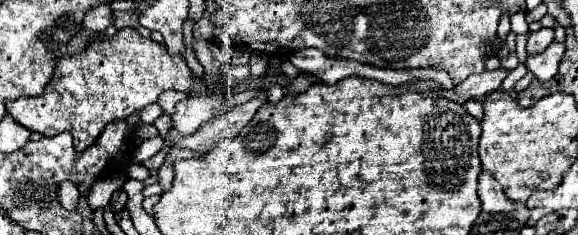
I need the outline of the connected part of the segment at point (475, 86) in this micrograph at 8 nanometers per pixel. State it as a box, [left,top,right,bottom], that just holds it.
[443,69,507,101]

